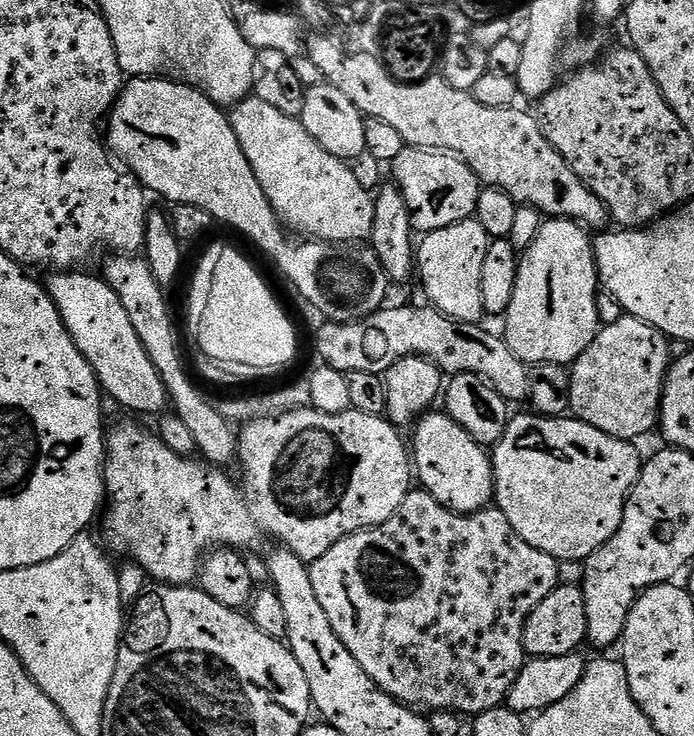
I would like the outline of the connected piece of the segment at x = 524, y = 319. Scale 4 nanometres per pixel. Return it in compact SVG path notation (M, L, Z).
M545 219L538 238L523 249L520 257L514 302L510 302L510 310L503 317L502 335L516 357L529 366L571 366L601 330L600 304L596 301L601 292L596 249L589 229L575 220Z

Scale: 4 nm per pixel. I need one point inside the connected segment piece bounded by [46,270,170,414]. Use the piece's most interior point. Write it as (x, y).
(100, 326)

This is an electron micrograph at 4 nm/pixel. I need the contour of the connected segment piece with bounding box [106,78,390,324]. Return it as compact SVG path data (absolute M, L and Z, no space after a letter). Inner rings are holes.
M136 78L131 82L125 83L119 98L116 99L115 105L106 120L106 144L109 149L116 148L115 155L117 157L124 156L123 167L127 169L131 175L135 176L149 193L157 192L160 196L172 196L171 203L178 204L196 204L202 210L210 211L216 222L228 220L228 224L232 228L237 228L240 232L245 232L246 235L252 236L252 240L256 244L260 244L260 248L264 252L268 252L268 256L272 260L276 260L276 264L280 268L284 268L284 272L288 276L292 276L292 284L300 291L300 296L304 300L309 300L316 308L324 308L325 317L330 318L331 323L345 324L346 322L354 322L355 320L363 320L365 316L372 316L375 312L380 311L385 307L388 296L388 288L390 289L390 281L388 274L382 262L378 258L378 254L372 251L367 243L357 242L355 244L330 244L327 242L301 242L299 239L287 240L284 237L286 228L283 223L278 219L276 211L272 209L269 204L266 194L260 189L258 178L252 172L250 162L244 157L244 151L232 129L230 123L230 116L221 105L215 104L212 99L205 96L202 92L197 92L196 89L191 88L189 84L181 84L179 82L165 82L160 78Z

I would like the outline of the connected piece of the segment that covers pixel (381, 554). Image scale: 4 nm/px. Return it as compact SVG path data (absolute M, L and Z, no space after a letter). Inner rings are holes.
M412 490L389 520L376 528L366 528L342 538L330 546L322 558L311 561L310 582L314 582L314 594L318 594L318 602L322 602L322 610L326 610L326 618L330 618L330 626L334 626L334 634L338 634L346 650L358 658L358 666L366 670L376 687L401 704L420 710L454 712L464 718L475 718L486 710L501 707L507 701L508 691L518 682L526 663L524 627L530 614L534 614L536 607L560 584L560 564L550 554L530 546L530 542L526 542L526 538L522 538L518 530L510 526L506 514L502 514L499 508L489 506L480 512L461 514L442 506L442 502L435 500L429 492Z

